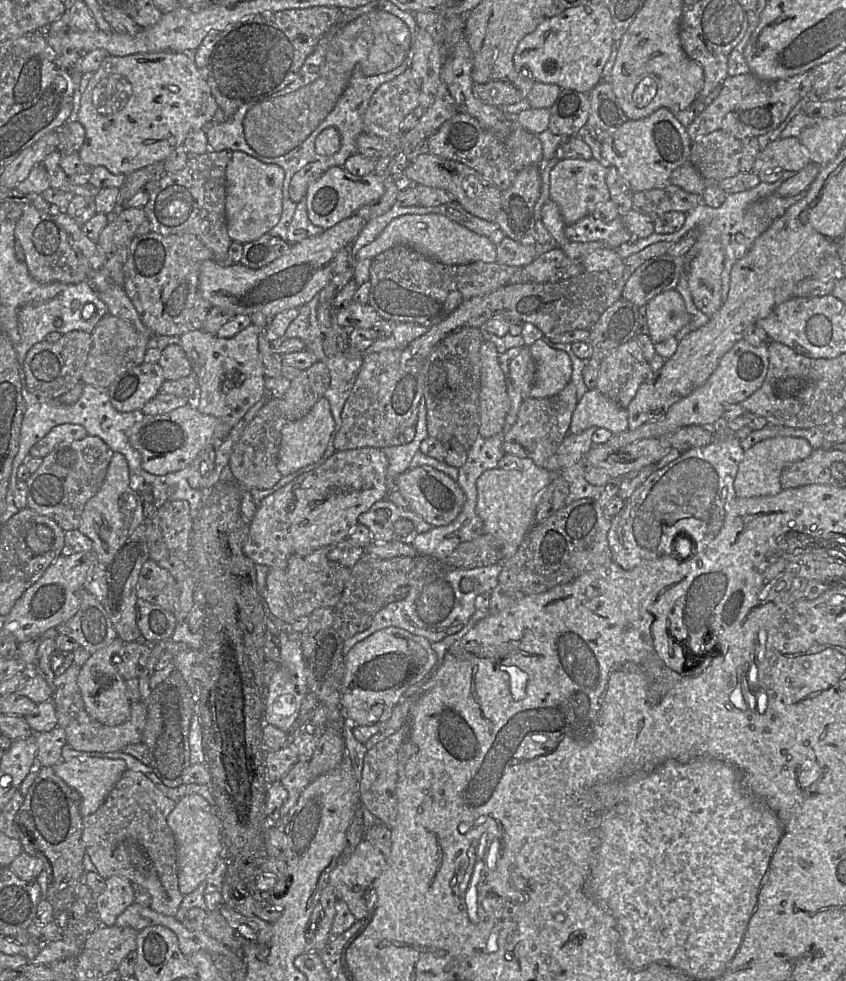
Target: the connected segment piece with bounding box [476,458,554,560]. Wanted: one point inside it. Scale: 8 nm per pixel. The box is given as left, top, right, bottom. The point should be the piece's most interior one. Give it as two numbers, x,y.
506,499

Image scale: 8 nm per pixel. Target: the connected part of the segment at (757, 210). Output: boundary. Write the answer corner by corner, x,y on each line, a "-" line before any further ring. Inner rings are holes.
783,180
775,183
761,182
752,189
728,194
724,203
718,207
713,208
704,203
700,203
686,214
686,220
683,226
676,232
670,234
658,234
653,232
646,238
632,238
626,243
621,244
614,250
621,258
627,258
632,254
640,252
646,247
661,241
679,242
689,231
697,230
698,238
691,249
684,255
685,272
688,271
690,261
699,253
699,251
709,242
716,241
721,245
724,253
724,264
721,273
722,289
721,298
724,302
729,293
731,270
734,264
741,259
750,250
755,240
764,233
771,224
779,217
784,215
789,207
797,203
805,196
805,192
793,197
779,197
776,190
780,187
-
762,200
761,202
757,202

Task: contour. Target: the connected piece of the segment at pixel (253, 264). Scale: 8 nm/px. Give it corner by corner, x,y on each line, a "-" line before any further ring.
266,233
254,241
243,244
239,263
252,269
259,269
286,254
291,246
292,244
280,237

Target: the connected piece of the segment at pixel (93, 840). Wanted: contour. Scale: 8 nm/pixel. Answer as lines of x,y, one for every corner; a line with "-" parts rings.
126,770
97,811
82,818
82,840
86,854
105,880
121,876
142,886
151,896
150,908
167,916
176,916
184,895
178,888
177,851
167,817
176,802
166,797
143,773

